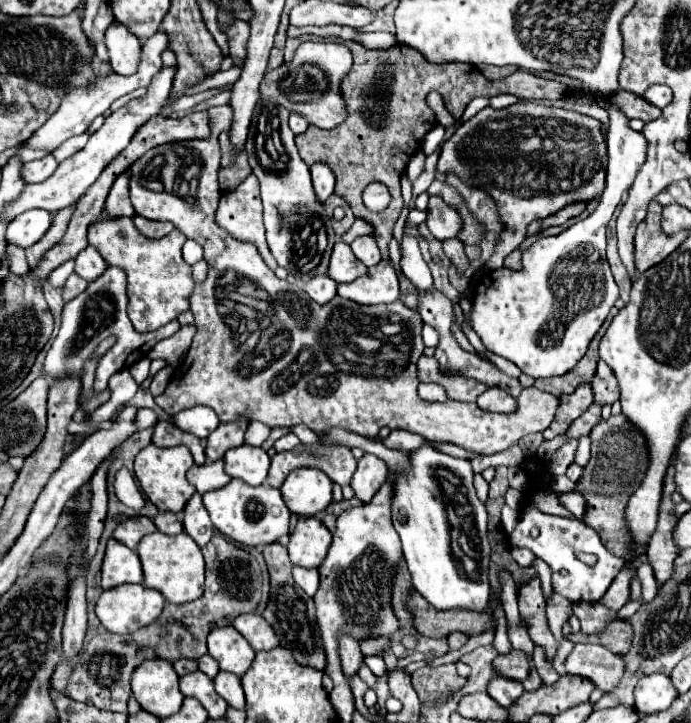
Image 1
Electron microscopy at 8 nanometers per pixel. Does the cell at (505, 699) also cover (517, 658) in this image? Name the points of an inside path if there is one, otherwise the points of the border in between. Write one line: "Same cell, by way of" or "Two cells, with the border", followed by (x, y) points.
Two cells, with the border (494, 672), (500, 673), (502, 676), (510, 678), (510, 680), (517, 680), (523, 682)

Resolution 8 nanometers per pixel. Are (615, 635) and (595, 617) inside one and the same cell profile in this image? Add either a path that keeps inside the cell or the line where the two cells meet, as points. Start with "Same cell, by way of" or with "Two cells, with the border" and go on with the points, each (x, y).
Two cells, with the border (581, 632), (587, 635), (603, 634), (606, 631), (606, 628), (611, 623), (613, 623), (614, 620), (616, 620)

